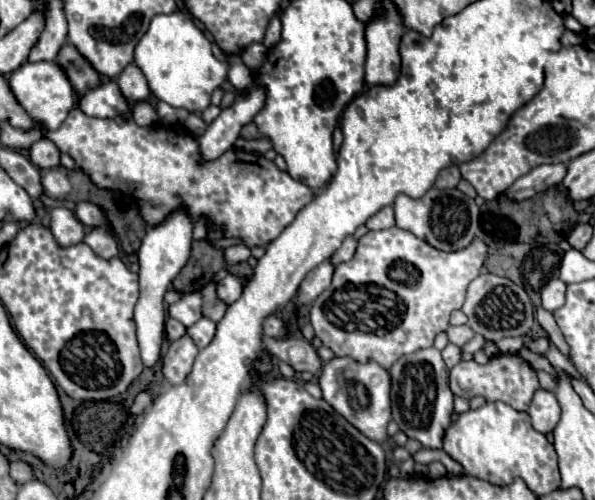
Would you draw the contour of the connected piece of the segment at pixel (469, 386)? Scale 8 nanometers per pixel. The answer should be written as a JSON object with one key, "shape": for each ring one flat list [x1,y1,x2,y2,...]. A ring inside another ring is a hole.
{"shape":[[497,354,491,356,487,364,477,364,473,360,459,362,449,372,449,388,455,396,471,400,473,396,483,396,487,402,507,402,519,412,527,412,533,394,539,390,537,370,523,360,519,354]]}

